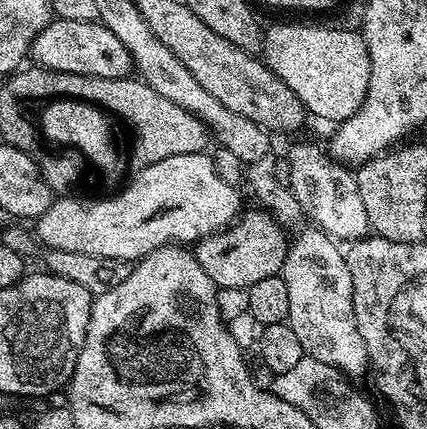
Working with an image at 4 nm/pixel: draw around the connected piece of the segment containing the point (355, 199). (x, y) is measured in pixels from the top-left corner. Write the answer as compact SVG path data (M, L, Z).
M296 144L286 154L286 161L290 164L294 198L298 198L305 217L333 240L363 240L369 235L370 229L362 194L358 194L356 173L351 167L332 159L321 145L320 148L316 144Z

